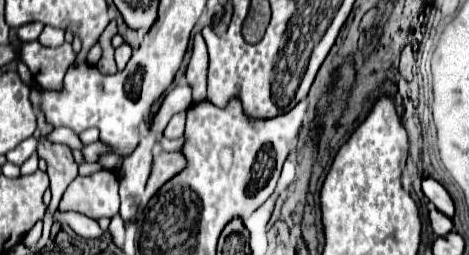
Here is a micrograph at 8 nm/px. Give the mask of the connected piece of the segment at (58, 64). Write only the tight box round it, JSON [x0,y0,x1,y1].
[22,42,76,90]

